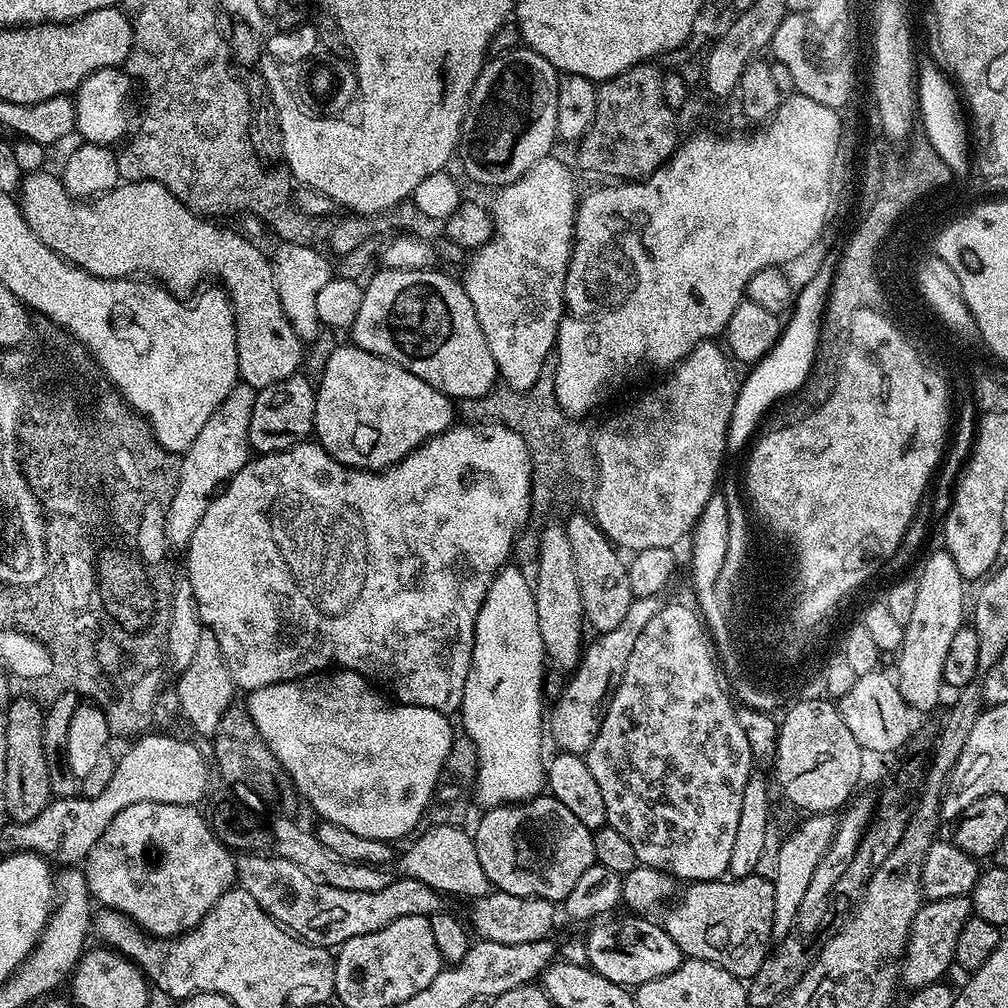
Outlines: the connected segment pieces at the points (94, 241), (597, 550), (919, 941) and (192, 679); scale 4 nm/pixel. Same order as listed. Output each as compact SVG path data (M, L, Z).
M49 170L29 172L21 179L18 189L18 203L20 205L20 212L26 218L30 230L34 230L36 237L46 246L50 246L50 250L54 250L64 260L69 260L71 264L76 265L77 268L86 270L95 276L101 276L107 280L122 280L135 276L151 278L153 281L159 282L173 294L185 294L184 292L188 292L191 288L196 287L199 289L201 287L200 280L206 279L207 276L213 276L213 278L216 279L213 281L219 282L224 291L228 293L228 301L232 304L232 313L236 319L236 345L238 346L238 370L240 371L240 380L248 384L253 390L259 390L266 386L274 386L274 382L282 382L286 378L295 376L301 371L300 363L304 360L305 345L298 338L298 334L294 334L294 330L290 326L290 322L282 310L282 302L278 298L278 286L274 282L274 274L272 273L271 259L269 259L267 255L263 256L263 254L252 245L255 243L253 243L249 237L239 234L238 232L237 234L230 232L226 228L219 228L219 226L216 225L219 223L213 222L211 219L190 211L170 189L153 180L142 180L138 184L124 182L113 188L112 191L105 192L104 195L101 195L99 198L93 199L91 202L81 202L79 199L73 199L73 196L67 192L66 186L56 172L54 174L48 171Z
M576 512L564 524L566 538L570 538L570 554L574 554L574 574L578 574L578 590L582 594L584 619L593 633L609 632L614 626L622 623L626 610L630 610L630 602L634 599L630 590L630 574L625 557L621 555L615 544L608 539L608 535L597 526L591 515Z
M959 896L958 898L942 898L941 900L929 900L920 907L918 914L912 920L912 929L908 935L908 947L900 969L900 979L903 987L906 986L908 987L908 990L915 990L945 979L944 971L946 971L948 967L950 969L953 967L956 958L958 933L962 930L962 926L966 926L966 922L973 914L972 901L967 896Z
M204 627L202 635L198 638L198 651L186 666L175 677L174 691L179 715L188 719L188 724L204 738L210 738L218 730L218 722L222 722L222 714L233 707L232 692L234 685L230 678L230 670L226 670L226 658L222 658L222 650L218 646L218 638L209 628Z

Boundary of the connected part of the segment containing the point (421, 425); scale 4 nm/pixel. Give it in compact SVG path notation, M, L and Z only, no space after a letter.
M348 342L329 354L315 389L315 443L348 468L379 472L454 424L454 404L448 395L410 370Z

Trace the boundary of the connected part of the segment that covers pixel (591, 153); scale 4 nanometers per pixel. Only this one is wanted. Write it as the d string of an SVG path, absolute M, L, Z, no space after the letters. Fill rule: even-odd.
M652 62L636 64L630 70L626 70L625 72L623 72L622 74L618 74L614 78L610 78L609 80L603 81L603 83L601 83L599 85L599 87L597 87L597 90L596 90L596 113L594 114L594 122L590 126L590 130L586 130L586 134L581 138L581 140L578 141L576 164L579 165L579 167L581 167L581 166L584 167L585 170L588 172L597 172L597 174L600 176L612 176L612 177L608 177L608 178L615 178L617 181L620 181L620 182L635 182L638 180L643 180L644 177L646 177L646 176L652 175L653 172L656 172L657 170L659 170L659 168L662 168L664 166L664 164L667 162L667 160L670 160L672 158L672 153L675 152L678 147L678 139L676 140L676 138L678 138L678 131L676 129L676 113L675 113L674 109L672 109L667 104L666 97L663 94L662 84L663 84L663 78L664 78L665 73L661 70L659 71L658 69L656 69L654 65L655 65L655 63L652 63Z

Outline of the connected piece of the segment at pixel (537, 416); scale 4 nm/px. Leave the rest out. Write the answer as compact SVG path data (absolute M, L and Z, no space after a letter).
M503 386L482 397L480 400L470 400L459 409L458 416L464 422L495 422L504 424L514 430L526 442L528 453L532 456L532 507L537 513L544 512L560 495L591 497L596 491L596 456L592 452L592 441L589 433L584 433L583 423L561 410L559 404L551 395L536 396L526 392L515 392L513 388Z

